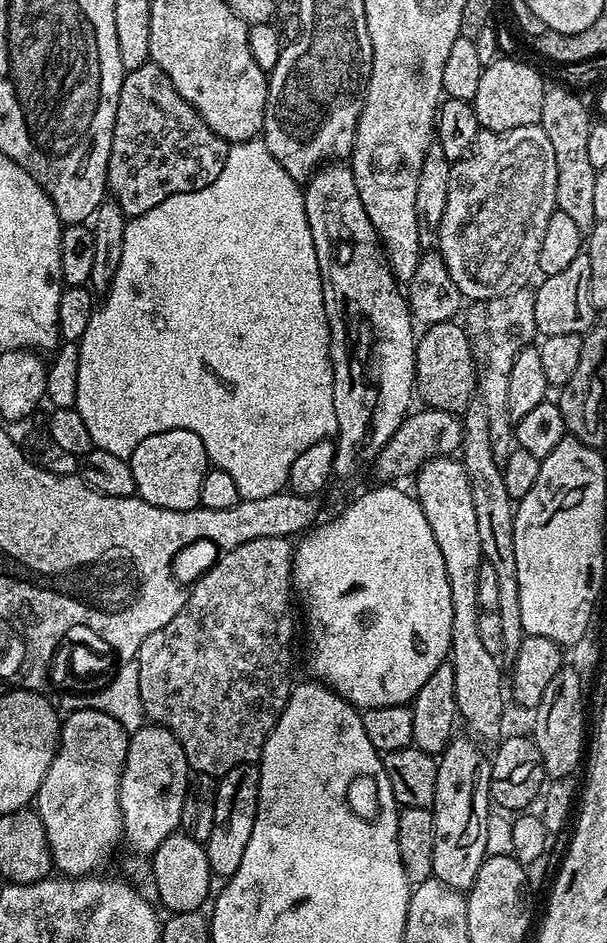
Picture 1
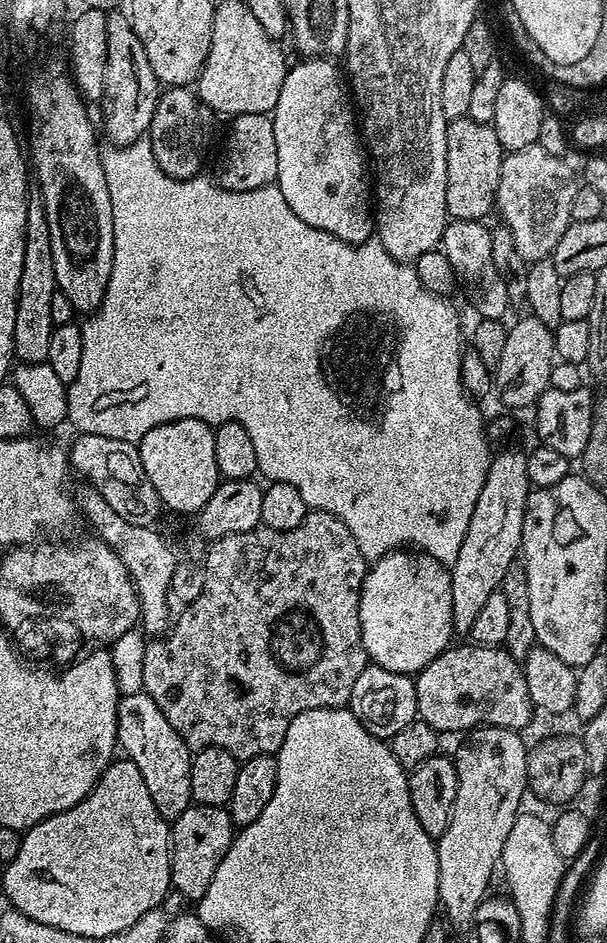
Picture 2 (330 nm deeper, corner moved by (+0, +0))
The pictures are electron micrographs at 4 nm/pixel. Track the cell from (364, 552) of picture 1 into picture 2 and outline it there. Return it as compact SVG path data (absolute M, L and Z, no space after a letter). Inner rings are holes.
M416 550L386 553L364 573L360 625L362 646L366 646L371 663L395 672L421 672L454 640L451 571L432 556Z

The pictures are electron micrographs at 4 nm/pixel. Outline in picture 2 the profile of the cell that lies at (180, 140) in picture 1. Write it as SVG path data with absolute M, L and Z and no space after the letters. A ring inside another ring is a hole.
M168 86L159 93L159 100L153 114L152 126L150 129L150 139L154 158L158 158L158 166L170 178L175 180L189 180L192 177L199 177L204 164L204 155L208 152L208 143L212 140L212 127L218 120L217 113L212 111L210 106L206 106L200 101L199 95L188 86Z

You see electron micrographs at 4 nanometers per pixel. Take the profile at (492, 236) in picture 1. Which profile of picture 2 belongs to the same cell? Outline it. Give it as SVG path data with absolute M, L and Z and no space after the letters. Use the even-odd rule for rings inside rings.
M539 142L503 157L494 208L497 213L500 211L499 219L509 228L524 261L549 259L558 246L558 238L566 234L573 221L570 205L574 203L578 176L566 161L550 154Z

